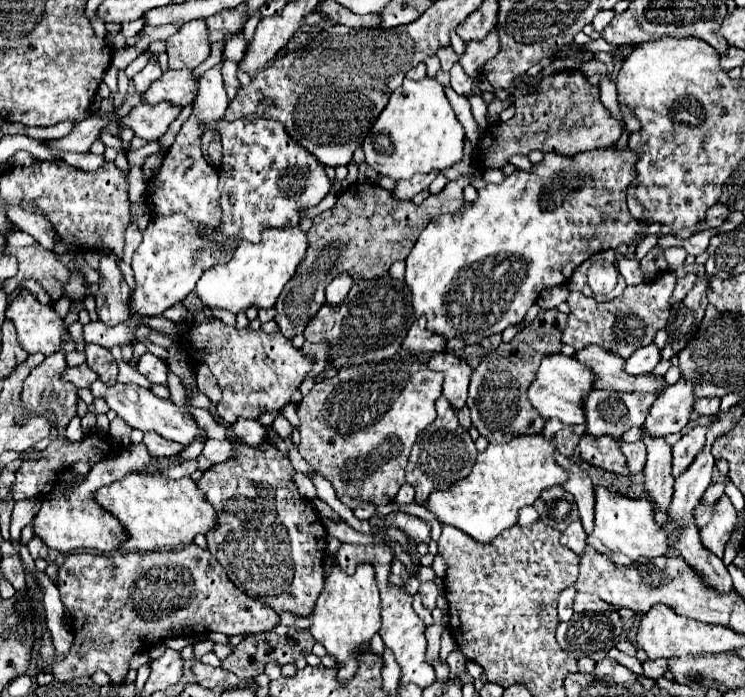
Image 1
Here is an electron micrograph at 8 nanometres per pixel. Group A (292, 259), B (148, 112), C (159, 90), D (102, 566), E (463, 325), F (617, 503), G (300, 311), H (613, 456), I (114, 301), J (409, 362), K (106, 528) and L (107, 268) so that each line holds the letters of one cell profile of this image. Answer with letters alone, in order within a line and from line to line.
A
B
C
D
E
F
G
H
I L
J
K

